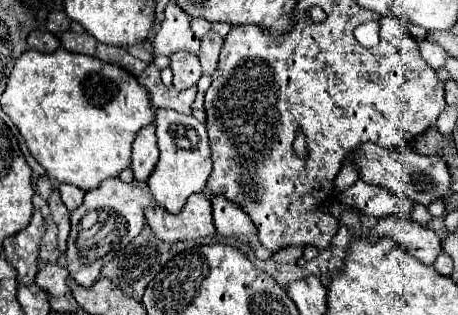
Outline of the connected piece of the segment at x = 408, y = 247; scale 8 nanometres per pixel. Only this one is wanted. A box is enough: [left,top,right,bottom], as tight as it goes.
[371,218,441,264]

